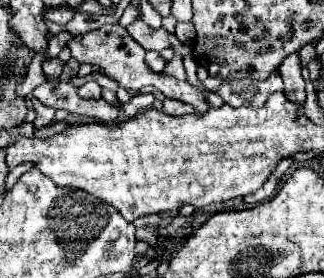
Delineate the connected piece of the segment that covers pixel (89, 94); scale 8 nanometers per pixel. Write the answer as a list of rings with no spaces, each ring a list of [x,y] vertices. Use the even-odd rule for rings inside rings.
[[[89,80],[79,88],[79,96],[85,100],[99,100],[101,98],[101,86],[95,80]]]

